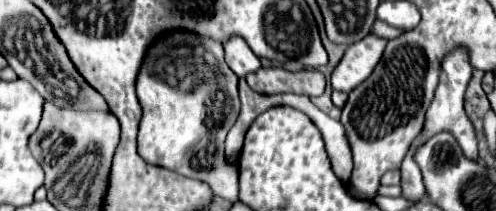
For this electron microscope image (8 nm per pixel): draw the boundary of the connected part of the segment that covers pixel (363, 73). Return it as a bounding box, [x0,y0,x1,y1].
[332,32,386,94]

